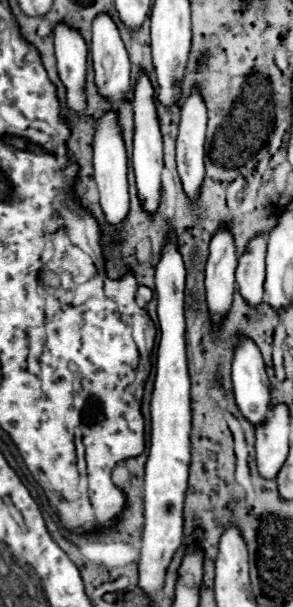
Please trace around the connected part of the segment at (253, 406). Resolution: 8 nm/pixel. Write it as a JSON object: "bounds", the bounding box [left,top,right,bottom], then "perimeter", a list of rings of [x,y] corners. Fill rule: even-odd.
{"bounds":[232,336,270,424],"perimeter":[[[240,336],[232,360],[234,398],[240,412],[254,424],[262,424],[270,402],[270,382],[264,370],[262,354],[254,340]]]}

